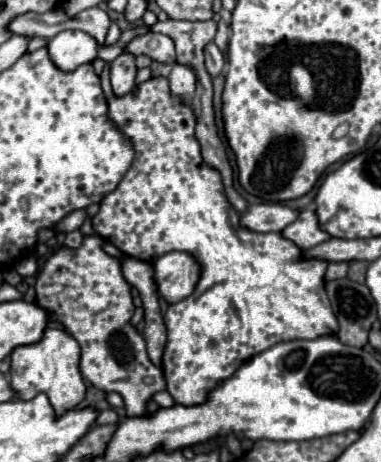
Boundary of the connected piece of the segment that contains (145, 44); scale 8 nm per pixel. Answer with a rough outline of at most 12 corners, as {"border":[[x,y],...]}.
{"border":[[152,31],[127,43],[125,53],[175,63],[173,39]]}

